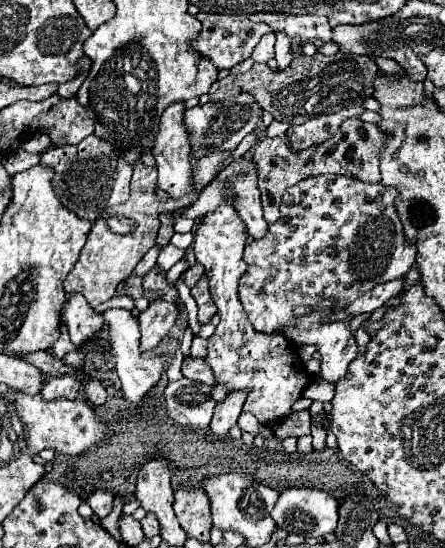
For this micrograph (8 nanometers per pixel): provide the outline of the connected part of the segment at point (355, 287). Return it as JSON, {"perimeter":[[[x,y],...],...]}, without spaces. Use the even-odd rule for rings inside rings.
{"perimeter":[[[318,174],[318,176],[310,176],[306,180],[300,180],[298,184],[290,186],[286,192],[284,192],[284,198],[282,198],[282,204],[280,204],[280,220],[276,220],[274,224],[268,226],[268,232],[264,238],[258,238],[258,240],[252,240],[250,244],[246,244],[244,248],[244,262],[248,264],[248,270],[246,274],[240,278],[240,286],[238,286],[238,296],[240,296],[240,302],[252,322],[252,326],[258,330],[258,332],[268,332],[268,334],[282,334],[286,336],[288,340],[292,340],[292,344],[314,344],[318,346],[320,354],[322,354],[322,370],[320,370],[320,376],[332,384],[336,384],[340,378],[348,376],[348,364],[358,356],[358,344],[356,344],[356,338],[352,336],[352,330],[350,330],[350,322],[352,322],[352,316],[344,318],[344,320],[336,320],[336,322],[328,322],[330,316],[334,316],[336,312],[342,312],[342,306],[348,306],[350,302],[354,302],[364,290],[372,290],[376,284],[382,284],[382,282],[388,282],[388,280],[396,280],[398,276],[402,278],[416,262],[416,244],[408,242],[408,238],[404,236],[404,230],[402,230],[402,222],[400,222],[400,216],[396,212],[396,198],[398,198],[398,192],[396,188],[390,188],[390,186],[384,186],[384,184],[370,184],[370,182],[362,182],[354,176],[348,176],[348,174]],[[334,298],[334,304],[326,310],[318,310],[316,306],[324,300],[330,300]],[[298,306],[308,306],[310,312],[304,314],[304,316],[294,316],[294,308]]]}

